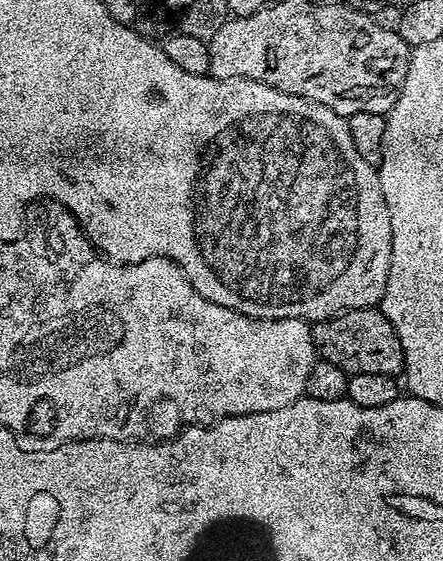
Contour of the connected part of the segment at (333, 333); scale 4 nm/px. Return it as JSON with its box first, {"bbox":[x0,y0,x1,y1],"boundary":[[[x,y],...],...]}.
{"bbox":[312,306,404,377],"boundary":[[[376,306],[340,312],[328,320],[313,323],[312,341],[319,359],[334,362],[334,366],[338,366],[349,376],[386,374],[399,377],[404,371],[402,342],[394,326],[390,326],[390,322]]]}

